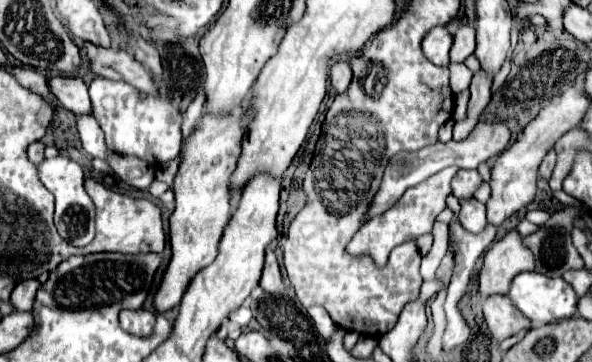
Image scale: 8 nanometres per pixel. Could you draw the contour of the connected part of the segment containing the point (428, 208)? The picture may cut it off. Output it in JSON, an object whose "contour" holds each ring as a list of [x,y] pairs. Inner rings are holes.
{"contour":[[[452,165],[452,167],[446,167],[442,169],[440,173],[436,173],[434,177],[426,179],[424,183],[416,185],[416,187],[410,187],[398,201],[392,209],[388,209],[388,213],[382,213],[378,217],[372,217],[366,225],[360,227],[360,231],[352,237],[352,241],[348,243],[348,251],[352,255],[360,255],[360,253],[368,253],[370,257],[374,257],[374,261],[382,267],[390,255],[390,251],[404,243],[408,237],[420,237],[424,233],[430,233],[432,231],[432,225],[434,225],[434,219],[436,215],[446,209],[446,199],[448,195],[452,193],[450,189],[450,181],[452,177],[458,173],[458,167]]]}

